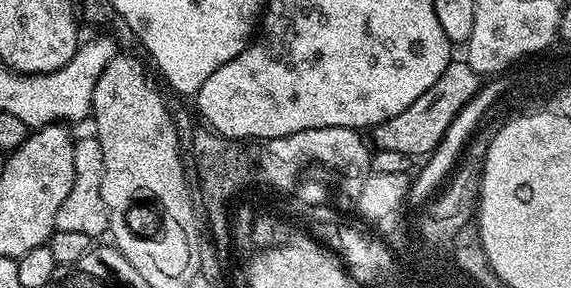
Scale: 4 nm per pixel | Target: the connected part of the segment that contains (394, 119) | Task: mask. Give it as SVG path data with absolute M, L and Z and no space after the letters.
M450 60L447 71L443 71L443 75L439 75L439 79L435 79L435 83L431 83L431 87L427 87L427 91L423 91L411 107L407 107L407 111L399 111L399 115L391 115L391 119L383 119L383 123L373 126L371 145L374 150L399 151L414 159L429 157L455 117L471 103L483 86L482 74L476 73L468 60L457 60Z

